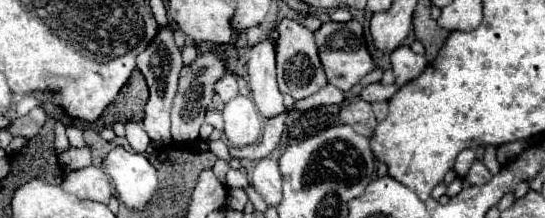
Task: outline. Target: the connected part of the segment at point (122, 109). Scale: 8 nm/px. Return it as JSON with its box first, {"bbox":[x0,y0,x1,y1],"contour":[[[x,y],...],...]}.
{"bbox":[65,71,149,131],"contour":[[[133,71],[131,79],[127,81],[127,85],[119,91],[117,99],[103,111],[103,115],[93,121],[93,123],[87,123],[87,121],[75,121],[75,119],[67,119],[65,123],[71,125],[79,125],[81,129],[89,127],[89,129],[95,129],[95,131],[101,131],[105,127],[111,127],[113,123],[129,123],[129,121],[143,121],[143,107],[149,99],[149,91],[147,91],[147,83],[145,83],[145,77],[141,75],[141,71]]]}

